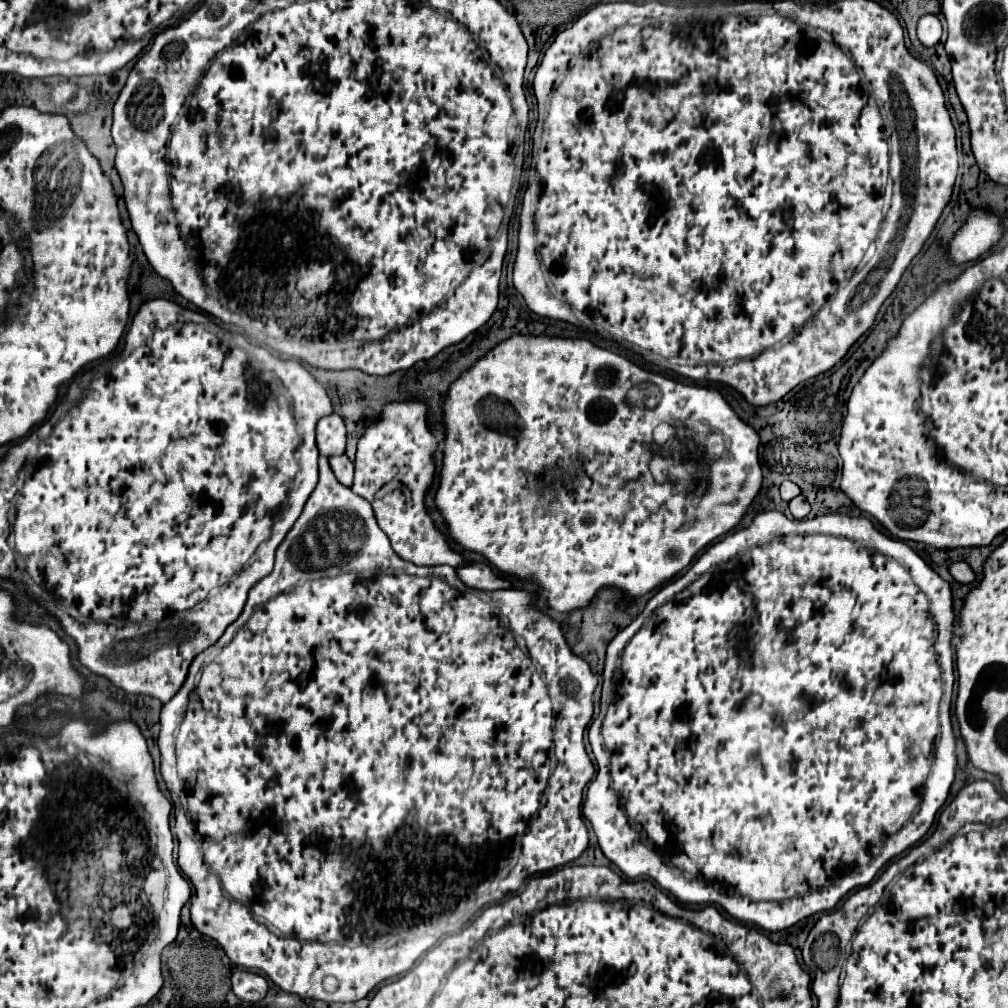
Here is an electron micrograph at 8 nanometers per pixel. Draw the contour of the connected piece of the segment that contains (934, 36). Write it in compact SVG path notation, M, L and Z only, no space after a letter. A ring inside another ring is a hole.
M927 14L917 24L917 36L923 46L937 46L941 38L941 22L937 16Z

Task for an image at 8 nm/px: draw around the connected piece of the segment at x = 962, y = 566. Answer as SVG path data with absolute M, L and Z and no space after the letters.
M951 562L949 572L961 584L971 584L975 580L975 572L969 568L967 562Z

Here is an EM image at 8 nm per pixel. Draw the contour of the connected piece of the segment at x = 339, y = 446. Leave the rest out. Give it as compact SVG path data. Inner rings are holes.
M329 414L317 422L317 446L323 456L345 452L345 422L339 414Z

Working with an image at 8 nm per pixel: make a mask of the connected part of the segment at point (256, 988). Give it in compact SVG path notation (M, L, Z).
M235 972L231 976L233 992L243 1002L259 1002L267 994L267 982L263 976L253 972Z

